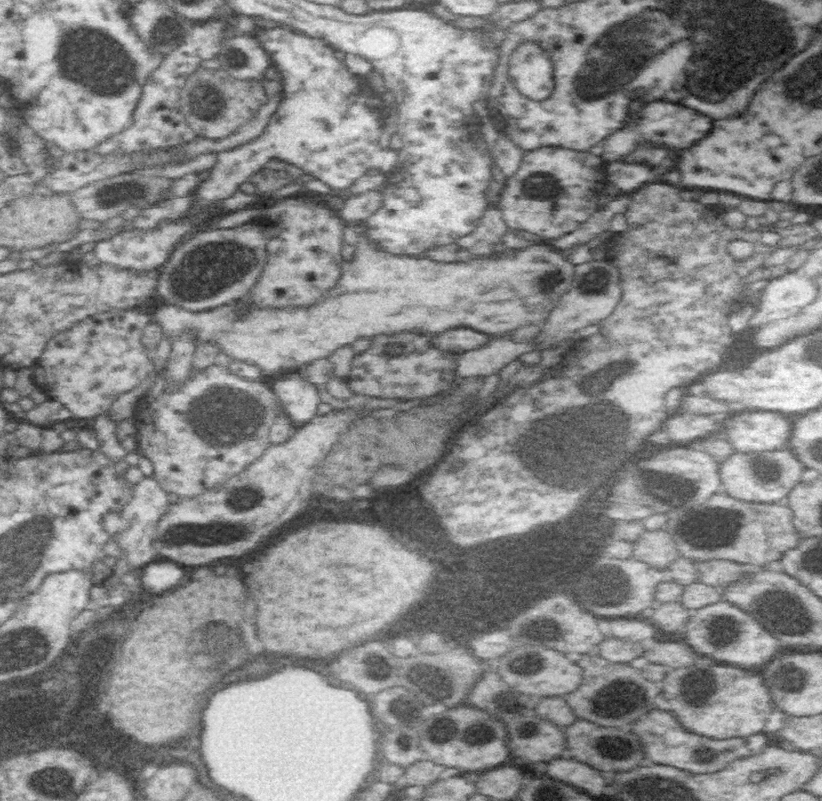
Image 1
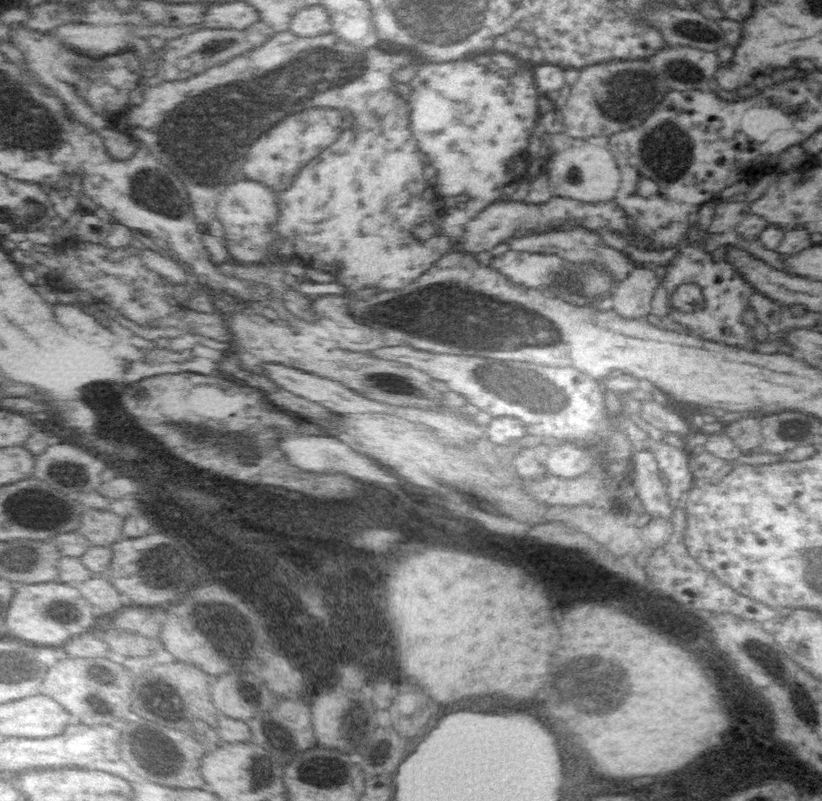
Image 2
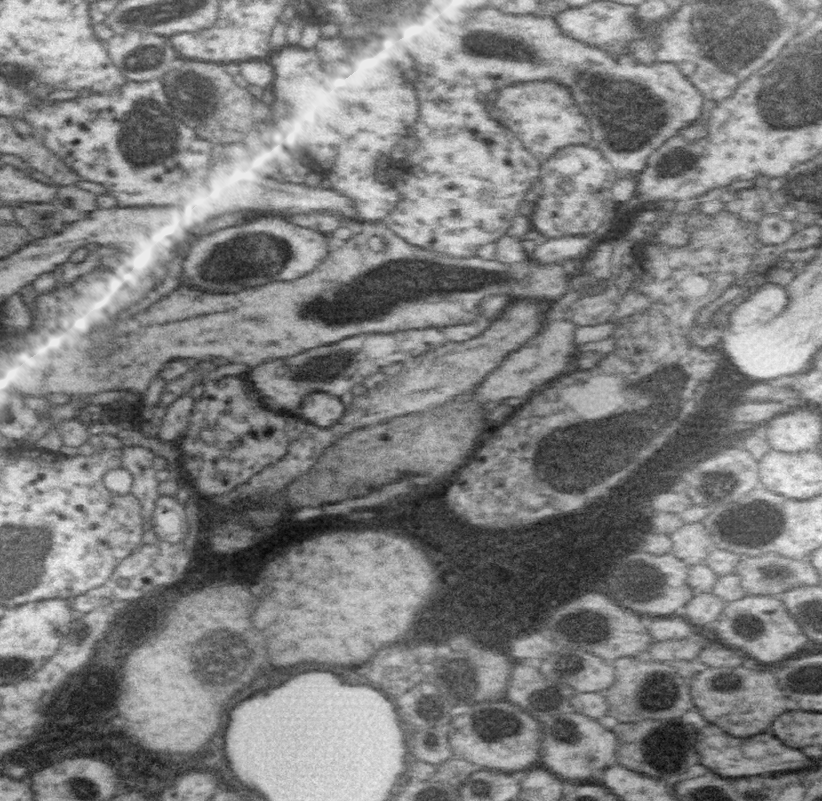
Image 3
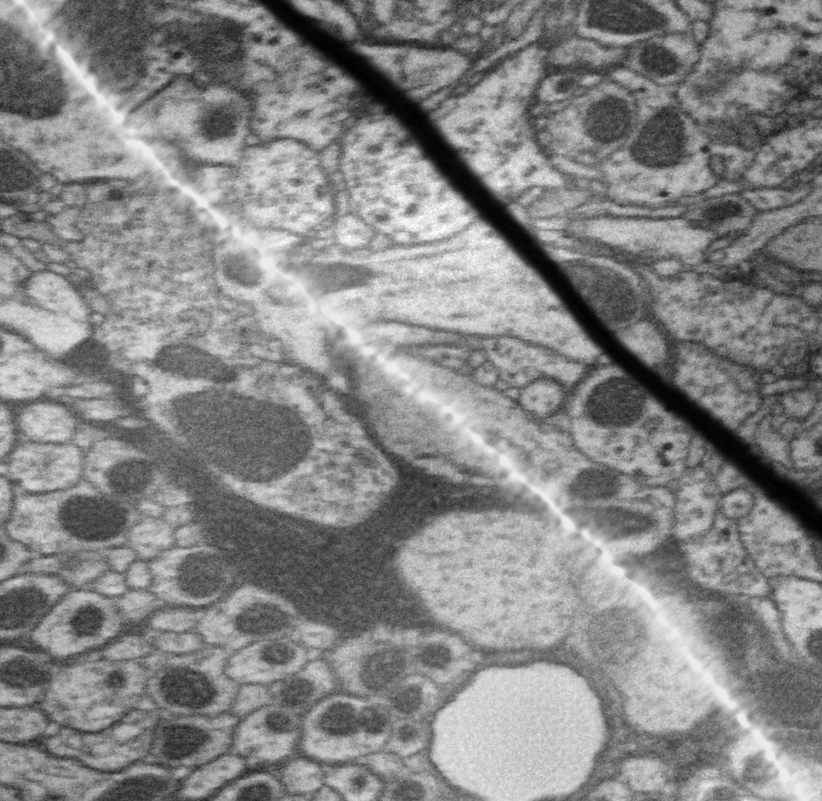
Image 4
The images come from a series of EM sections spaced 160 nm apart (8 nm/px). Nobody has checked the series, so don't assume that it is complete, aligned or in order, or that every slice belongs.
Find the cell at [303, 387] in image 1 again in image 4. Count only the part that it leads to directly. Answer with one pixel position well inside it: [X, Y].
[542, 398]

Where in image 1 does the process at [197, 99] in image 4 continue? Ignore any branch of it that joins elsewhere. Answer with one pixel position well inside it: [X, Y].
[663, 122]

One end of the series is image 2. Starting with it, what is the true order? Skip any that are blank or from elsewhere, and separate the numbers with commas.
2, 3, 4, 1

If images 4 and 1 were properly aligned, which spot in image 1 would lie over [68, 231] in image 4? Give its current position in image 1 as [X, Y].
[753, 244]

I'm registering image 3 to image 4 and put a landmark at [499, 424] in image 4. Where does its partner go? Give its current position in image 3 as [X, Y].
[350, 427]

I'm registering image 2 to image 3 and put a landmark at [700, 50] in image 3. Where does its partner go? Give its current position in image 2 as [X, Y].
[125, 77]

